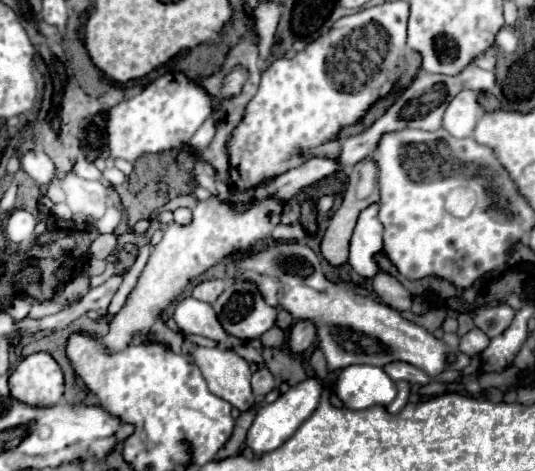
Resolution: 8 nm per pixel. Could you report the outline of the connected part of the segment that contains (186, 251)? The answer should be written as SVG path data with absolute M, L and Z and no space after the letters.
M212 196L208 200L200 200L192 210L190 224L168 224L164 238L154 246L154 252L148 258L146 268L140 274L138 286L128 296L126 306L114 316L110 322L108 334L102 338L108 352L118 352L132 342L132 336L142 330L150 330L158 320L160 312L176 300L182 288L190 278L206 272L210 266L220 262L232 252L248 252L252 244L270 238L272 230L280 224L282 202L276 196L266 196L262 200L254 200L246 210L234 210L232 204L222 202Z

